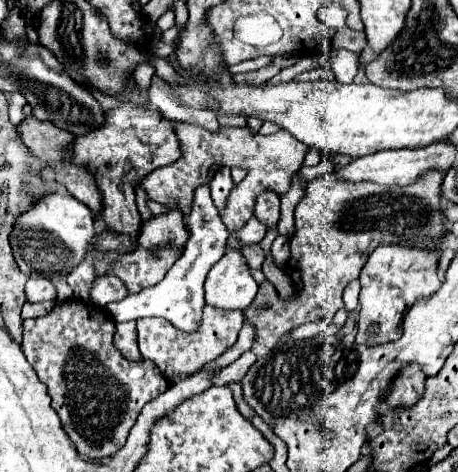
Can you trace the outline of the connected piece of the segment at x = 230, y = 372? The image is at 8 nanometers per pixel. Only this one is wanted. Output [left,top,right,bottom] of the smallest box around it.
[214,352,256,384]

